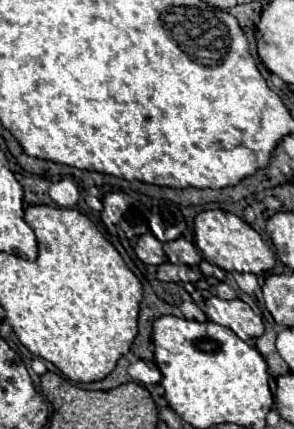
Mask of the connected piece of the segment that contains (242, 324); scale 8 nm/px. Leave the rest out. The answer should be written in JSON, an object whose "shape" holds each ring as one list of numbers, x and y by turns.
{"shape":[[211,296,205,302,203,310,205,310,205,314,207,314,207,318,211,322,221,324,225,328,231,328,245,342,253,342,265,330,261,316,257,316,249,308,249,304,245,304,239,298,235,298,235,300,223,300,223,298]]}

